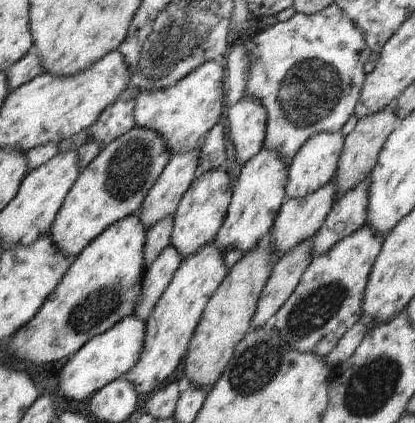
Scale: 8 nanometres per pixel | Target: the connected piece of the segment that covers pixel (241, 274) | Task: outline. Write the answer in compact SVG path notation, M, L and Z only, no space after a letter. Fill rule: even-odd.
M270 232L263 235L256 246L251 252L245 253L225 275L219 288L207 301L199 324L189 341L184 356L184 376L197 387L209 389L219 380L227 362L233 356L235 345L251 330L250 322L255 314L261 291L275 264L274 249L270 246Z

